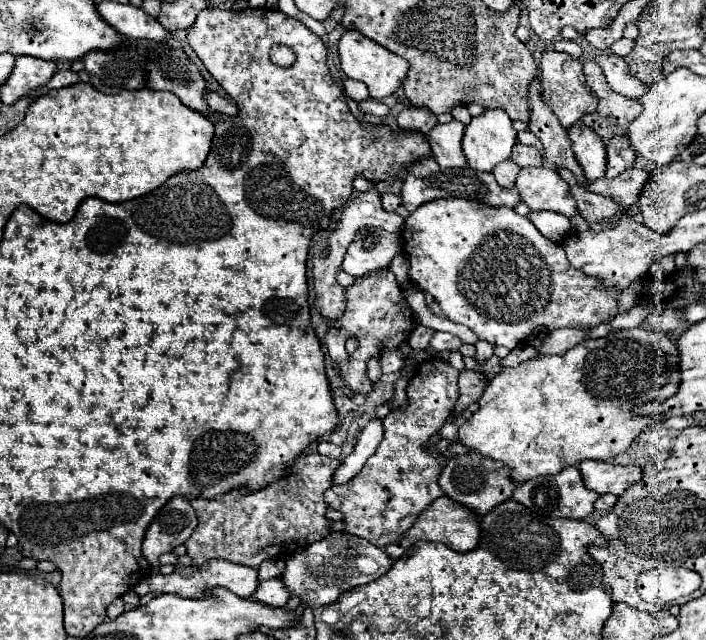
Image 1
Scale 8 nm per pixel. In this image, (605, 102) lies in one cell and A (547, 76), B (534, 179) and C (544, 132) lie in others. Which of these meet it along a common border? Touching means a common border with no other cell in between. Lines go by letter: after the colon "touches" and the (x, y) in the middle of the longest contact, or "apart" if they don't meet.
A: touches (590, 88)
B: apart
C: apart

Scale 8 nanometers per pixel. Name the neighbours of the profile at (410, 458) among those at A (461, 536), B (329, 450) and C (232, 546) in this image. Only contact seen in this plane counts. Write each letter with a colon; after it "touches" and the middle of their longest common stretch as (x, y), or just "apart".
A: touches (414, 521)
B: apart
C: touches (324, 497)

